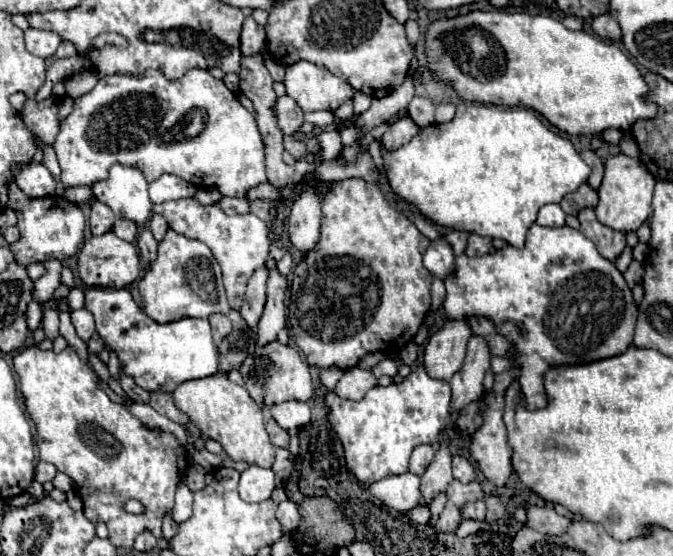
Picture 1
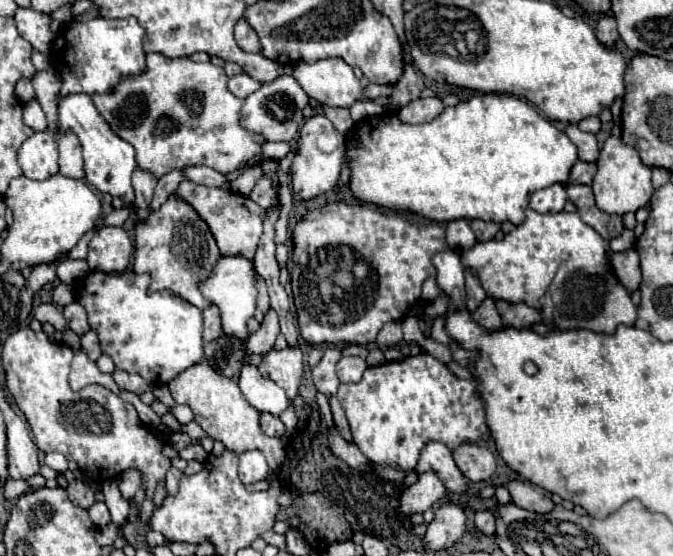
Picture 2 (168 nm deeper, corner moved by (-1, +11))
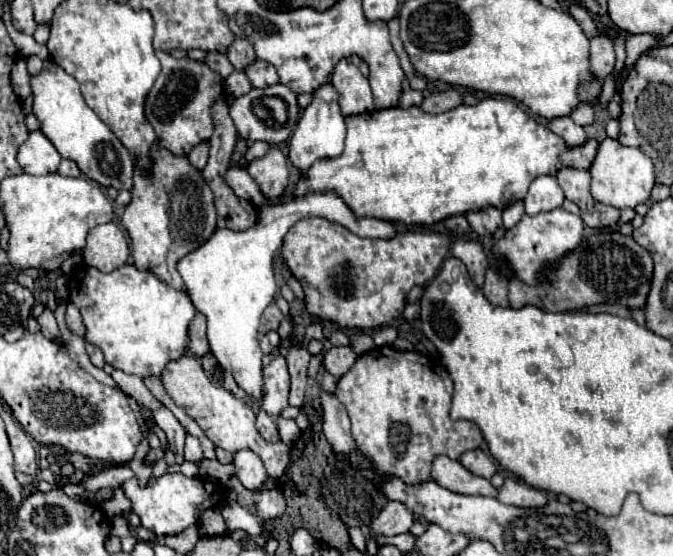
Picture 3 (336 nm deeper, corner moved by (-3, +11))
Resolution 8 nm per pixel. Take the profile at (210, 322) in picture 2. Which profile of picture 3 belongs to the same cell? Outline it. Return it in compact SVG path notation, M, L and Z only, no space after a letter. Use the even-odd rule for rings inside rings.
M196 314L188 326L188 354L204 356L208 352L210 348L206 340L206 318L202 314Z

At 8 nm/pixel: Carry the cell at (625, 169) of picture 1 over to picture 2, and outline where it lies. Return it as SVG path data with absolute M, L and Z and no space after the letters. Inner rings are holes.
M610 136L604 142L604 148L600 150L598 172L594 176L592 190L596 196L596 206L602 212L620 214L620 216L626 212L636 212L638 208L646 208L650 202L650 196L654 192L652 172L646 164L642 164L636 148L630 148L628 144L624 144L620 136Z

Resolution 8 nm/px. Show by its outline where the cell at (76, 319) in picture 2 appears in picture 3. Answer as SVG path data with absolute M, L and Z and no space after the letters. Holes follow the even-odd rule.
M68 302L68 308L66 308L66 324L68 324L70 332L74 332L74 334L78 334L78 336L84 336L86 328L84 328L84 324L82 324L82 316L80 316L78 308L76 308L72 302Z

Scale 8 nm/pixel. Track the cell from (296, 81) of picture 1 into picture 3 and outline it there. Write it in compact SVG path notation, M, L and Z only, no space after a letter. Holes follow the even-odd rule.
M342 58L336 64L330 80L340 94L338 102L340 102L340 110L344 116L374 110L372 90L370 90L368 80L362 76L358 66L354 66L348 58Z

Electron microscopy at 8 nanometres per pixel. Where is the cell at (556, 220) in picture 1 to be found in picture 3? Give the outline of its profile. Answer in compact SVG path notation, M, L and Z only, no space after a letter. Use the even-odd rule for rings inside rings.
M538 176L530 184L528 194L524 196L526 214L530 216L536 216L540 212L550 212L552 208L562 206L562 202L564 202L564 192L554 176Z

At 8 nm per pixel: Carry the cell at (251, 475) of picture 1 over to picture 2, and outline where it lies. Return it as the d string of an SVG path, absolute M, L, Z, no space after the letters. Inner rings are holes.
M250 450L250 452L244 452L240 454L240 468L238 468L238 474L240 474L240 480L244 484L256 484L260 480L266 480L274 470L266 464L266 458L262 456L262 452L258 450Z

